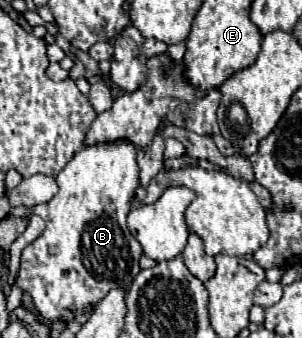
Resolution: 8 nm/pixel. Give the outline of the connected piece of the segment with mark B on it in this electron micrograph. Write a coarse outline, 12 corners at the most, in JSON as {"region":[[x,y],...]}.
{"region":[[129,140],[85,146],[17,284],[69,322],[129,288],[143,248],[125,222],[139,186]]}

